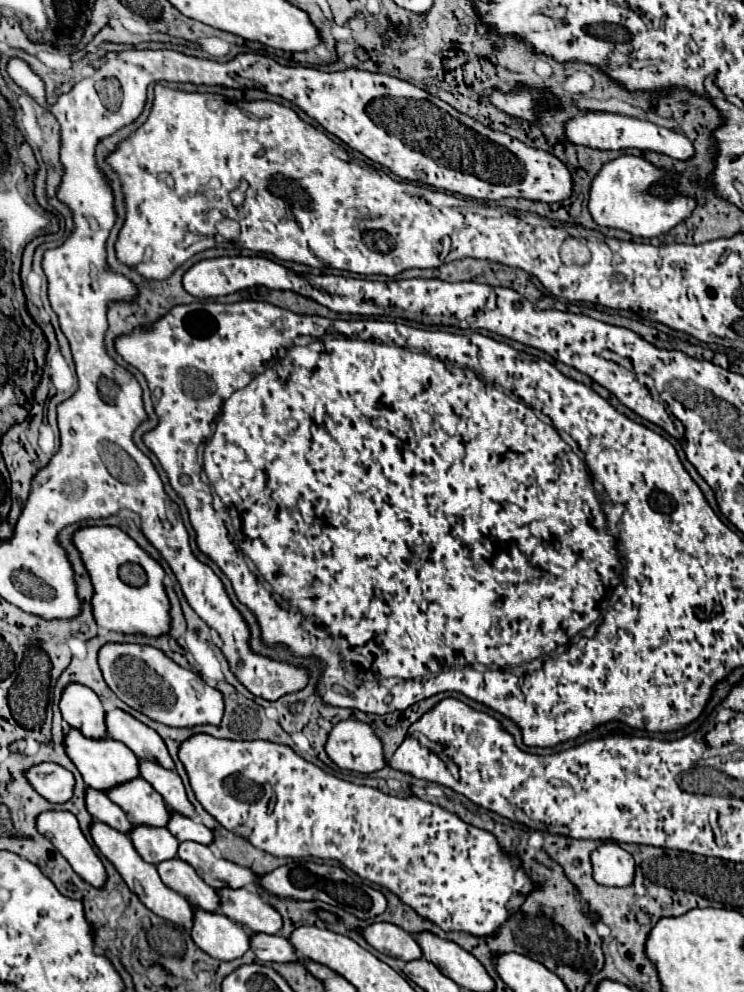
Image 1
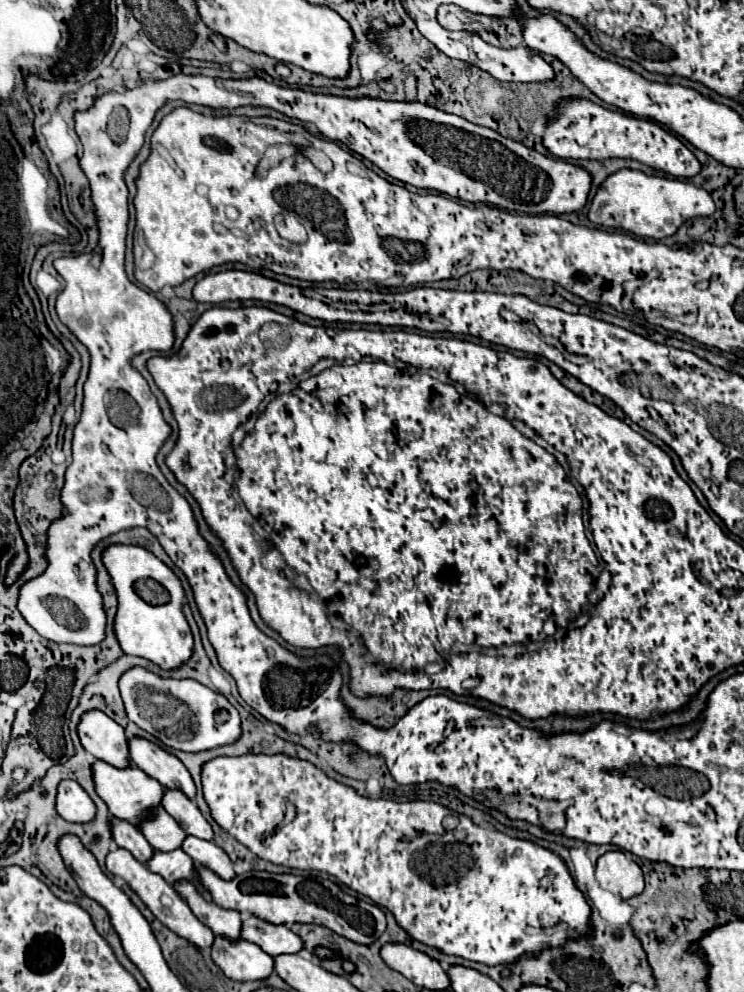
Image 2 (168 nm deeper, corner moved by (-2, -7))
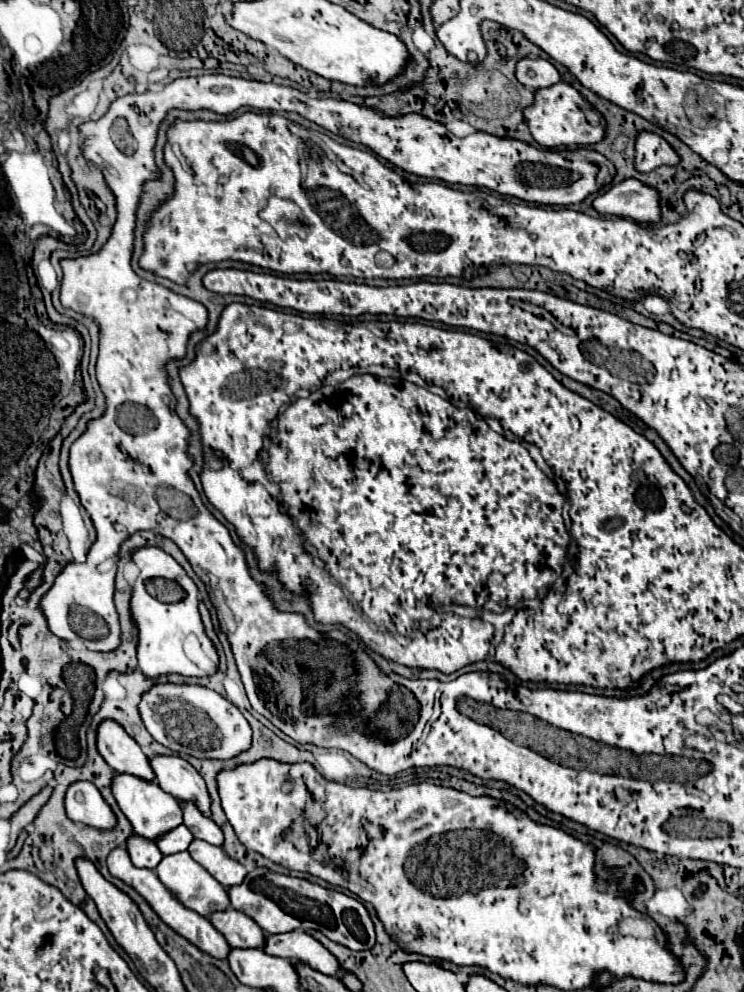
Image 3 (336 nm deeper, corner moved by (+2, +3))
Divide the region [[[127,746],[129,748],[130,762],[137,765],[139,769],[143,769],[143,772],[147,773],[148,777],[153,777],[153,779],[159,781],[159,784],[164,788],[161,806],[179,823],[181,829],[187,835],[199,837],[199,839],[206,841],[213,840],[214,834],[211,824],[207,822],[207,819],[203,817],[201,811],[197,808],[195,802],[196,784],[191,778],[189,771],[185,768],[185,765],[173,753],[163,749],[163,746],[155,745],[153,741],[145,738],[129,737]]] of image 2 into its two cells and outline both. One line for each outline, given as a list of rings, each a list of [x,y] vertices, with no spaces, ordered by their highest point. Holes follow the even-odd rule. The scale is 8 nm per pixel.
[[[136,736],[128,738],[127,746],[130,762],[143,769],[148,777],[159,781],[163,788],[179,789],[195,800],[196,784],[185,765],[173,753],[153,741]]]
[[[164,788],[161,806],[179,823],[187,835],[206,841],[213,840],[211,824],[203,817],[195,800],[187,797],[183,791]]]

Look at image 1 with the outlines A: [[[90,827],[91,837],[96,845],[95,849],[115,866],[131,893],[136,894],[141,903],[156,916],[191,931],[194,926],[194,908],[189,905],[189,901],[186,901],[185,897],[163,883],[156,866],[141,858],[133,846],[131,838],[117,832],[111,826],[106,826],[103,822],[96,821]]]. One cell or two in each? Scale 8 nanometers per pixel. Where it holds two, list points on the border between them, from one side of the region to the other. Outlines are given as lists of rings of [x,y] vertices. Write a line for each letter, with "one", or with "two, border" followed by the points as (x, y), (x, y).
A: one

